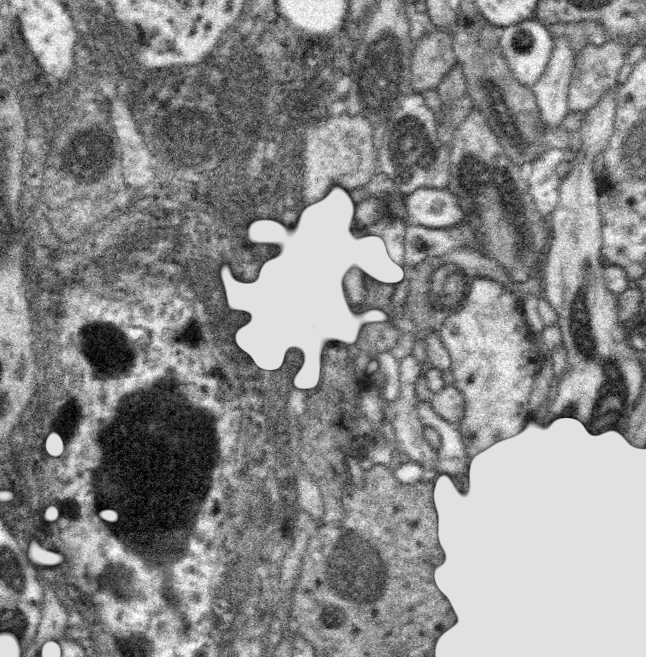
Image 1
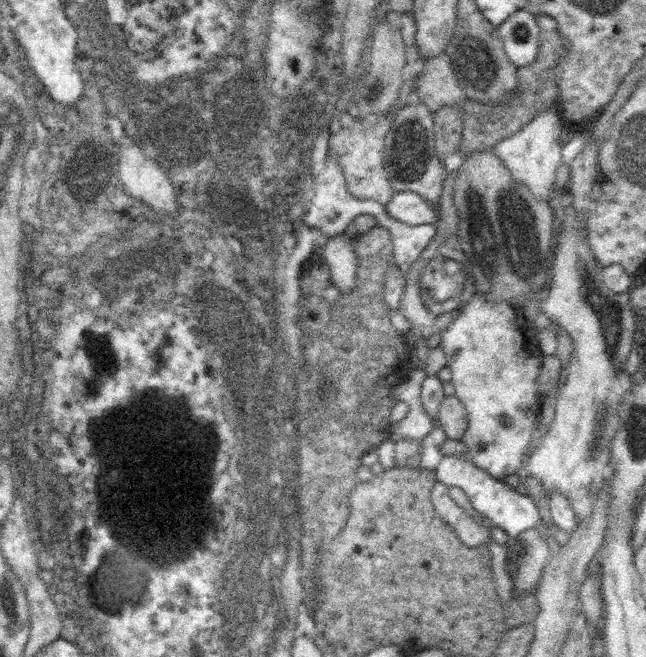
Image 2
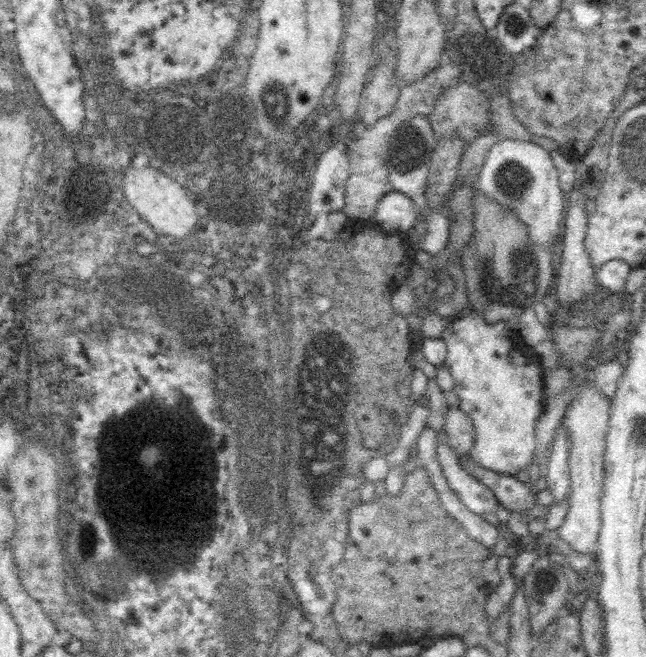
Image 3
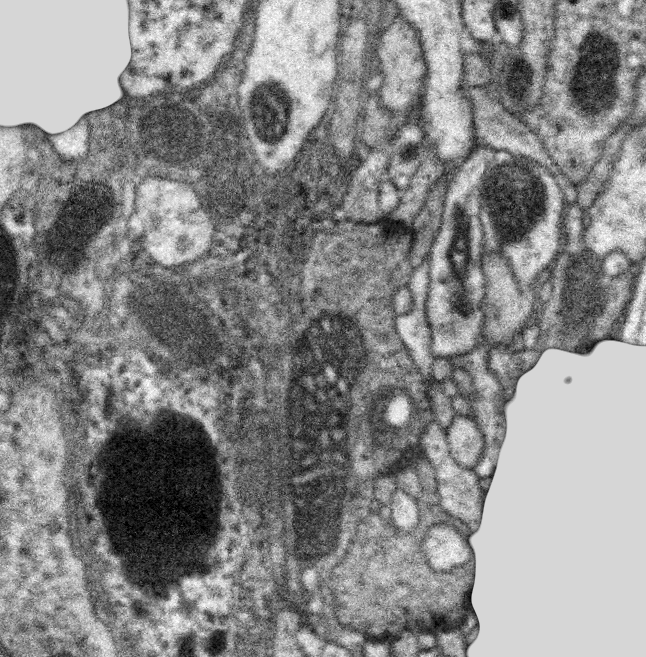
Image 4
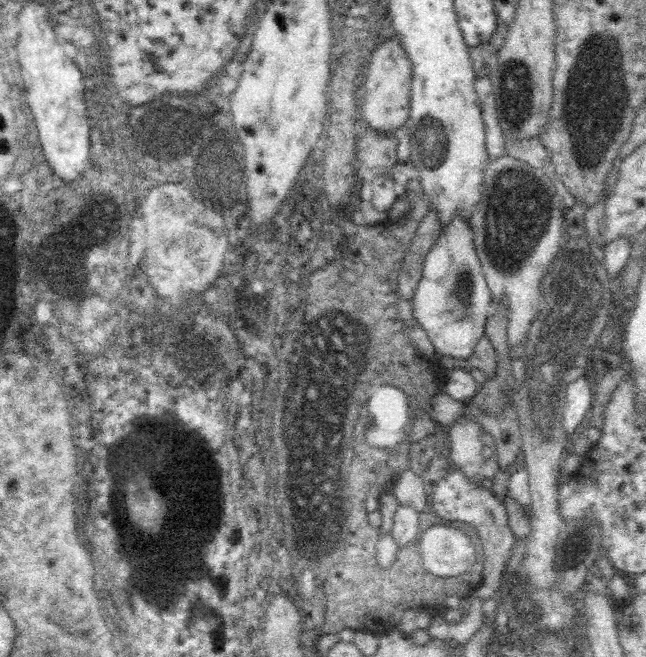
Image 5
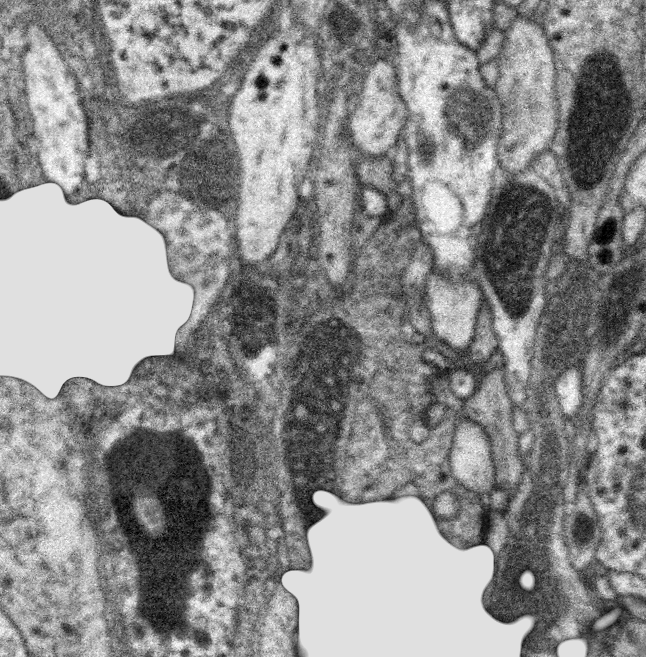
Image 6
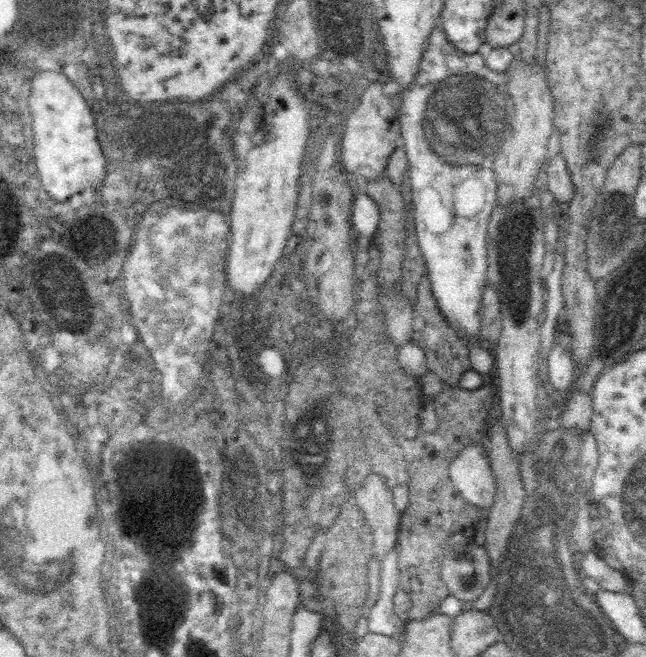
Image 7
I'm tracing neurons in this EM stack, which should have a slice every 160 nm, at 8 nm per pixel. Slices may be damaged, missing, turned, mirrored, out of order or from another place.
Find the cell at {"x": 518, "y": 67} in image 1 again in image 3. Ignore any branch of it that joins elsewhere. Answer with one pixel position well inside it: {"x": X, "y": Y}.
{"x": 516, "y": 31}

